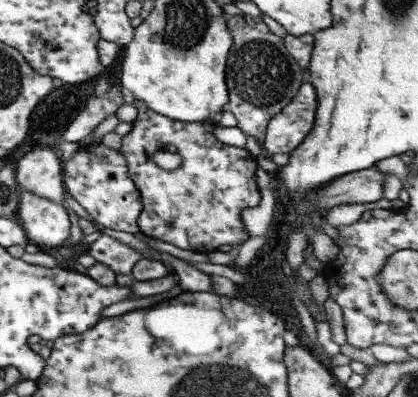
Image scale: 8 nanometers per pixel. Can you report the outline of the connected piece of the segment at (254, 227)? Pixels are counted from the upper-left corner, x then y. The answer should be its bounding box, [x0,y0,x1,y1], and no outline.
[240,187,275,238]

